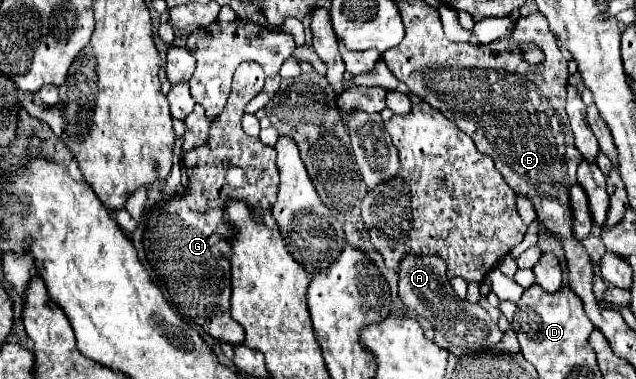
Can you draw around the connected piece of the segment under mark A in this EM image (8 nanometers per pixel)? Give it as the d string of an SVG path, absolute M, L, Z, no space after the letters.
M403 255L399 263L399 297L405 303L405 307L419 317L425 317L435 327L435 343L443 349L453 351L455 355L463 357L469 351L479 351L486 341L486 347L492 347L499 342L503 333L497 327L497 323L491 319L491 315L479 305L479 313L469 313L471 305L457 297L453 291L449 279L447 279L447 263L443 263L443 257L415 257L415 255Z

